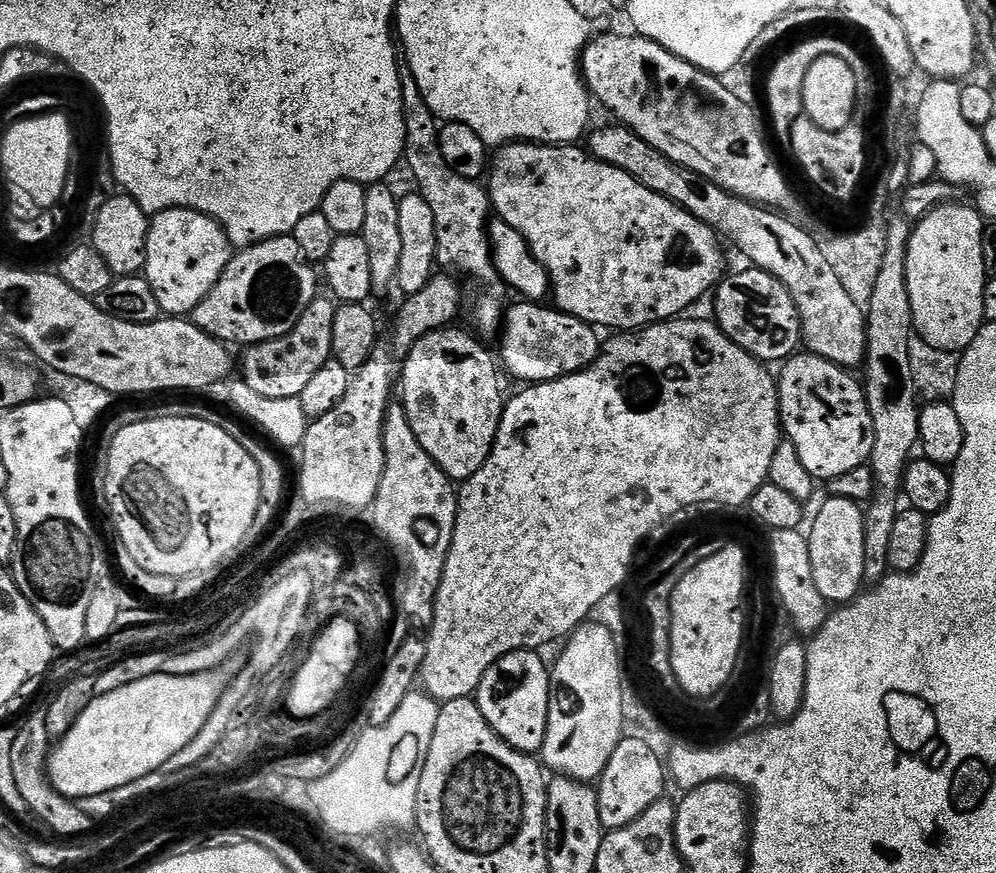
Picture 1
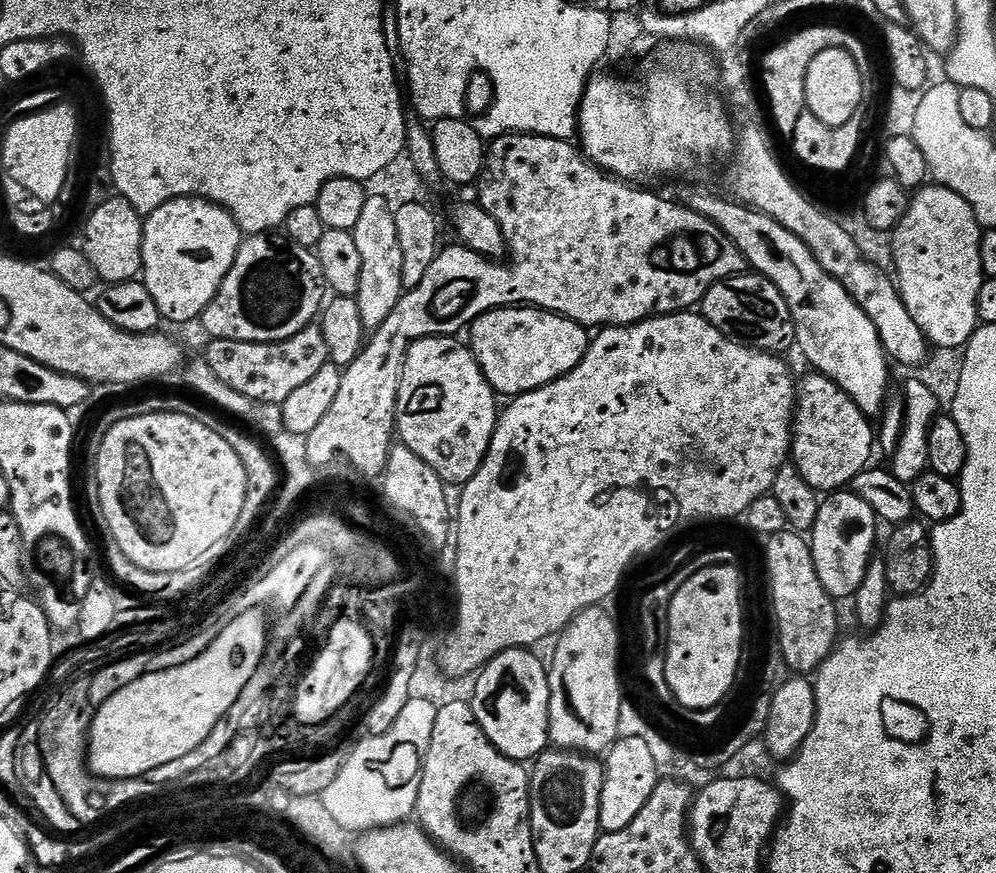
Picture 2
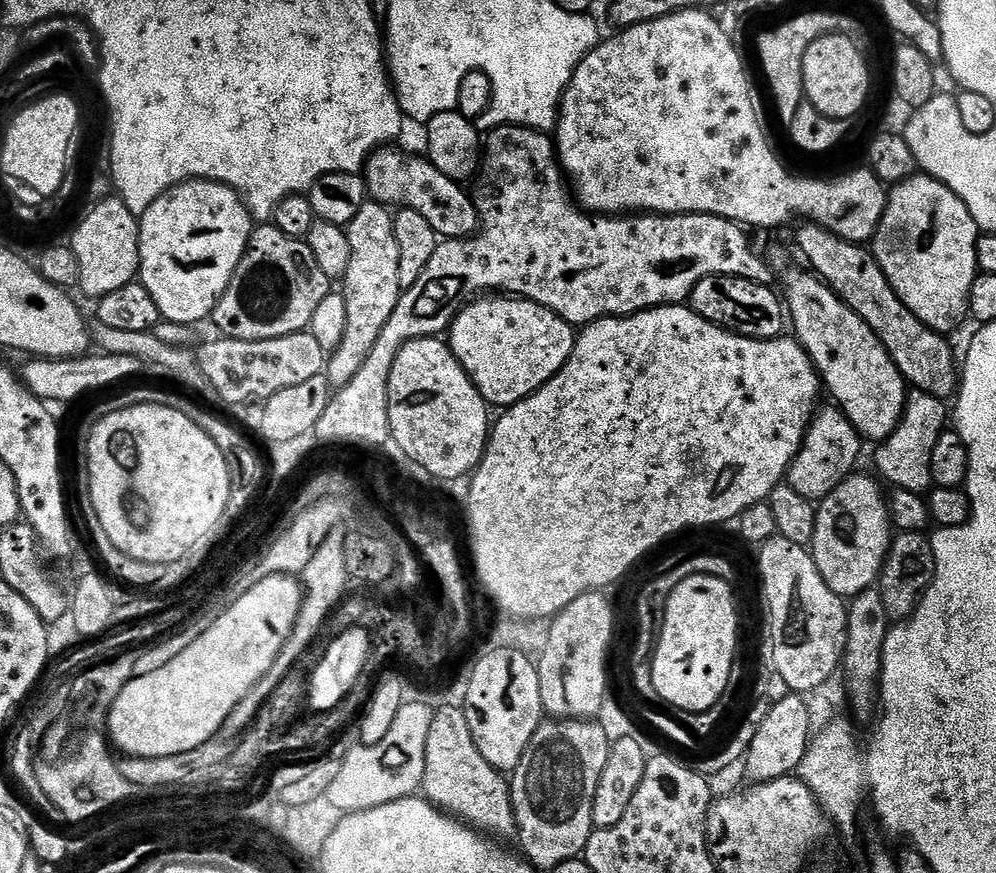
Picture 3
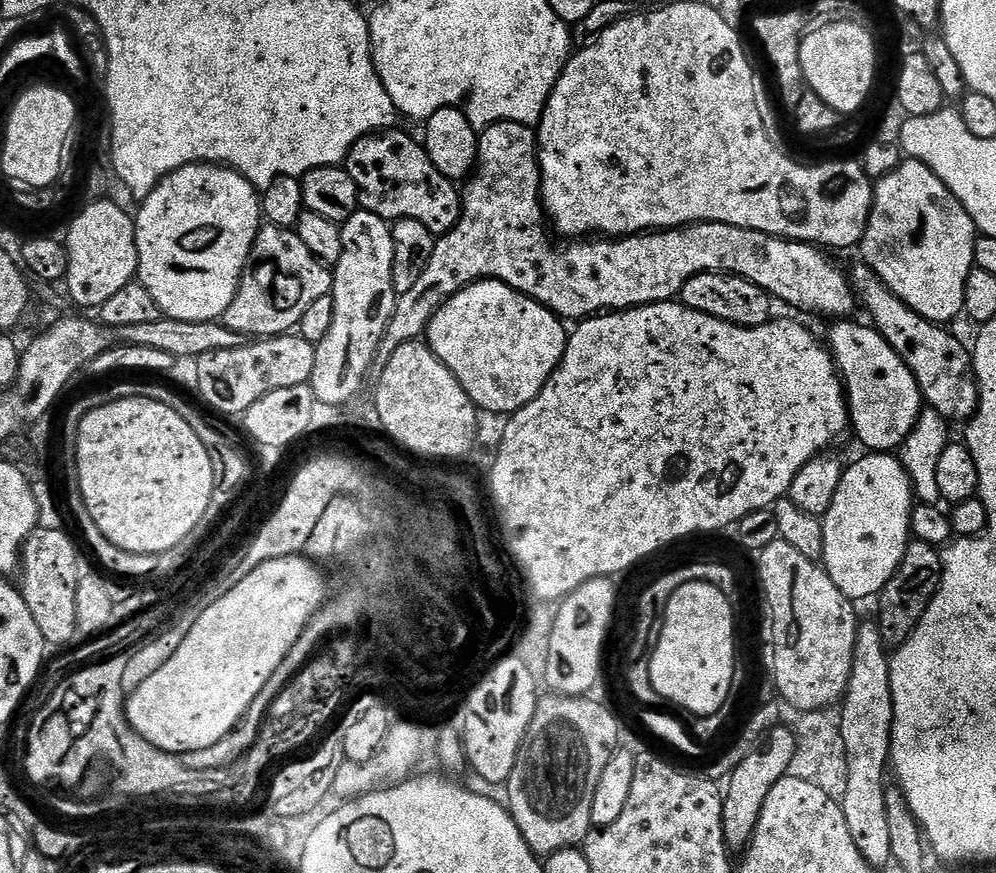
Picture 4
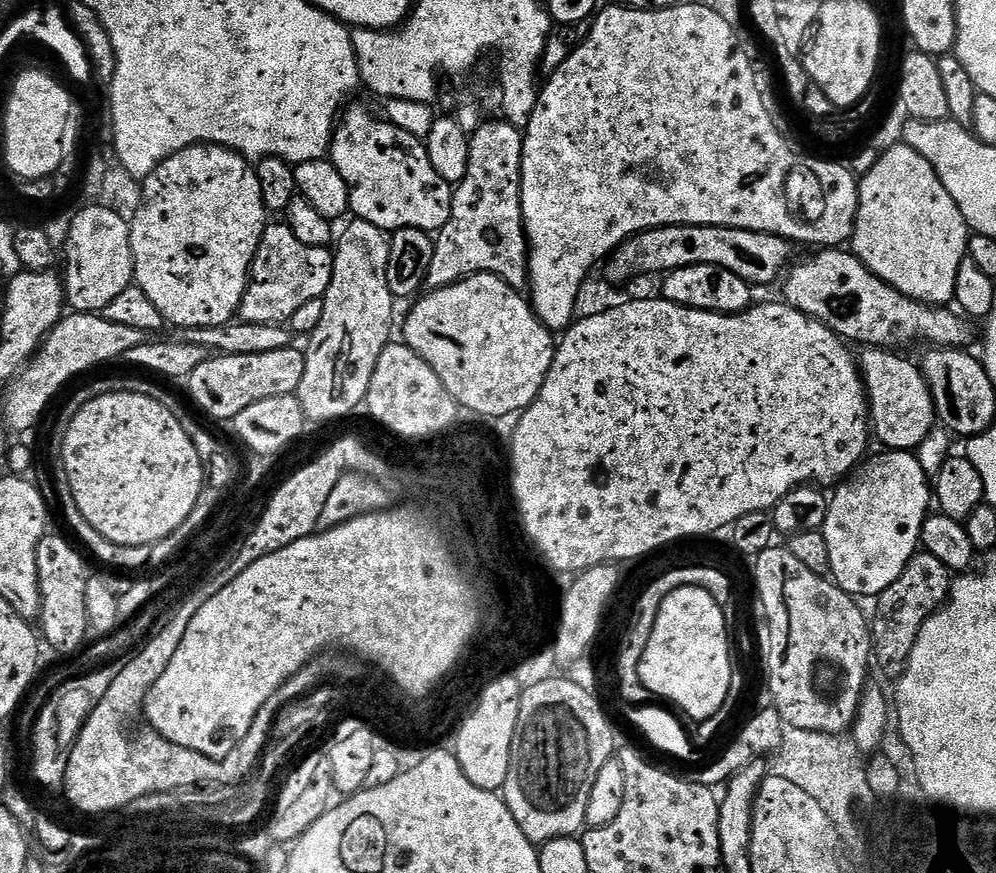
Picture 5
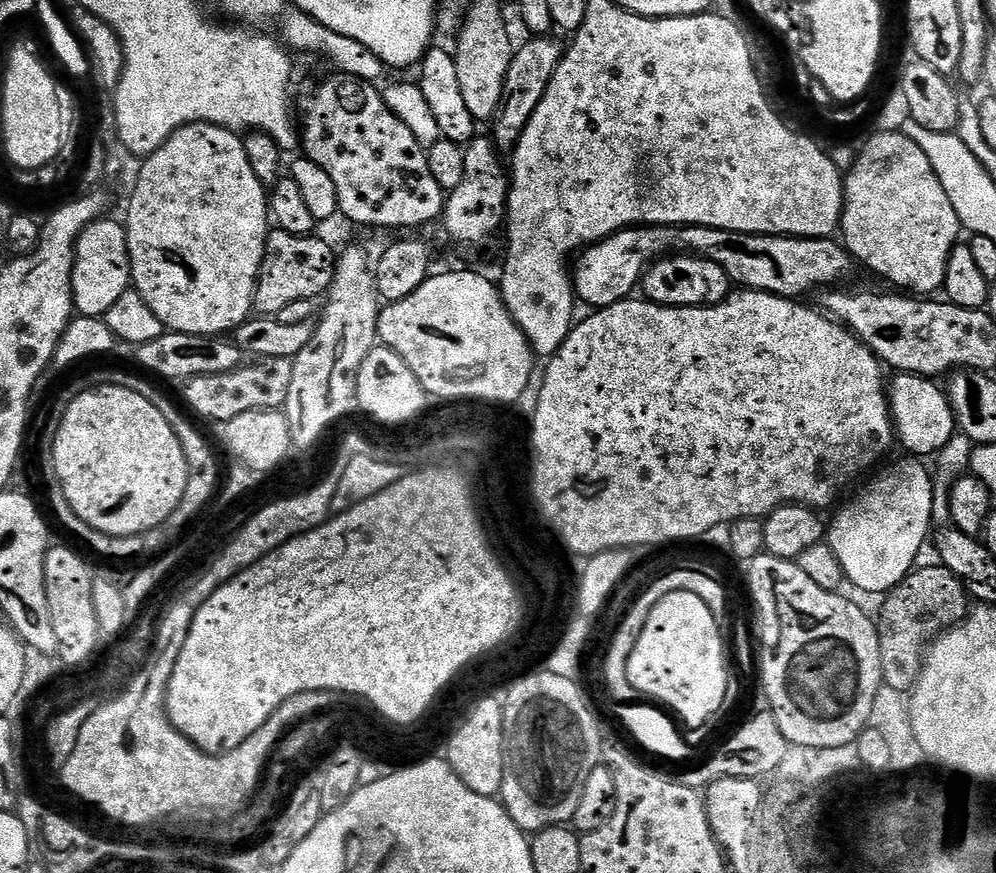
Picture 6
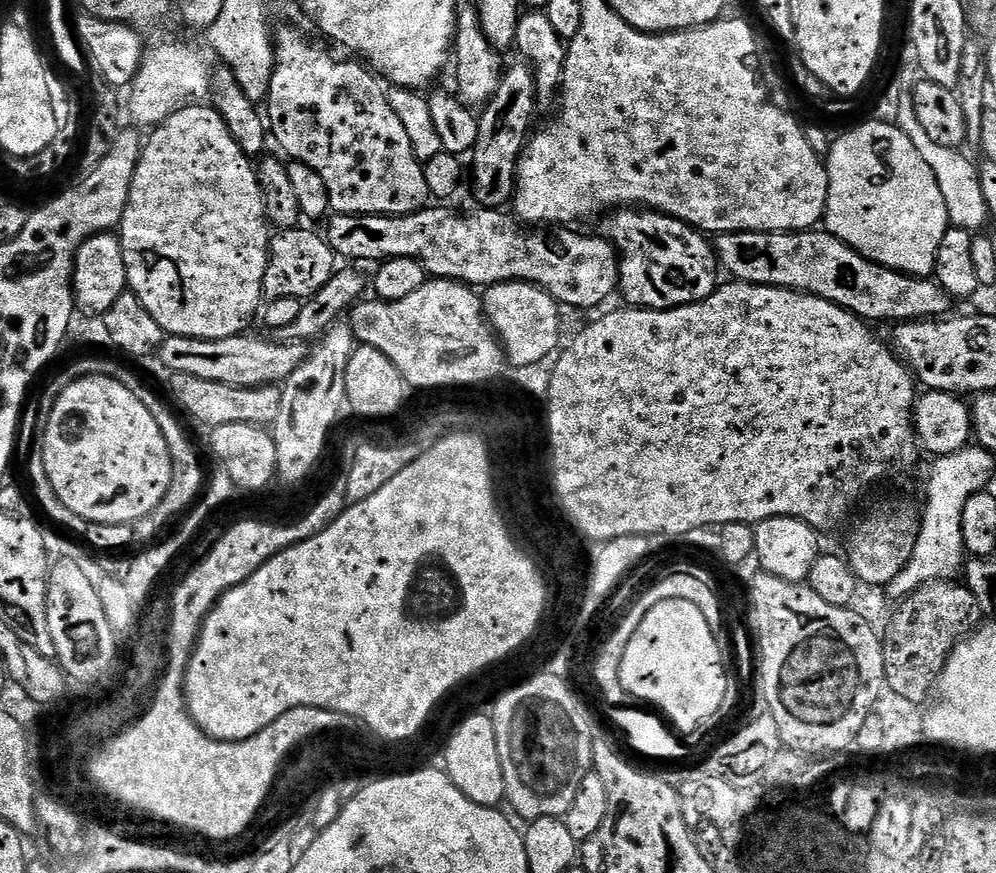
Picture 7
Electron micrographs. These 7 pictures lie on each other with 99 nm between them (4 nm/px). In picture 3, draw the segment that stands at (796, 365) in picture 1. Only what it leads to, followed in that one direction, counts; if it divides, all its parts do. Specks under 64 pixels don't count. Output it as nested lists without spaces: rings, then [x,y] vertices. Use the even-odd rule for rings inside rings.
[[[821,407],[808,425],[804,445],[788,468],[786,482],[794,486],[794,490],[798,490],[802,498],[810,498],[814,502],[826,499],[842,481],[857,471],[856,463],[860,460],[860,444],[862,445],[862,437],[856,433],[854,426],[848,421],[841,408]]]

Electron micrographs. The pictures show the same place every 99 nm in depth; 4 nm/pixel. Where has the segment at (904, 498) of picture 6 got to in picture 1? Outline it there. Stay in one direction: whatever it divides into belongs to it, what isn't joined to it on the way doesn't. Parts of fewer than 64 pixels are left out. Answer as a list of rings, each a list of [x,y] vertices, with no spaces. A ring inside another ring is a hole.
[[[828,496],[825,504],[816,512],[812,520],[812,529],[807,529],[806,535],[810,546],[810,566],[814,570],[814,582],[818,586],[818,594],[836,606],[843,606],[861,595],[864,578],[864,547],[866,534],[864,533],[864,508],[846,498]]]

